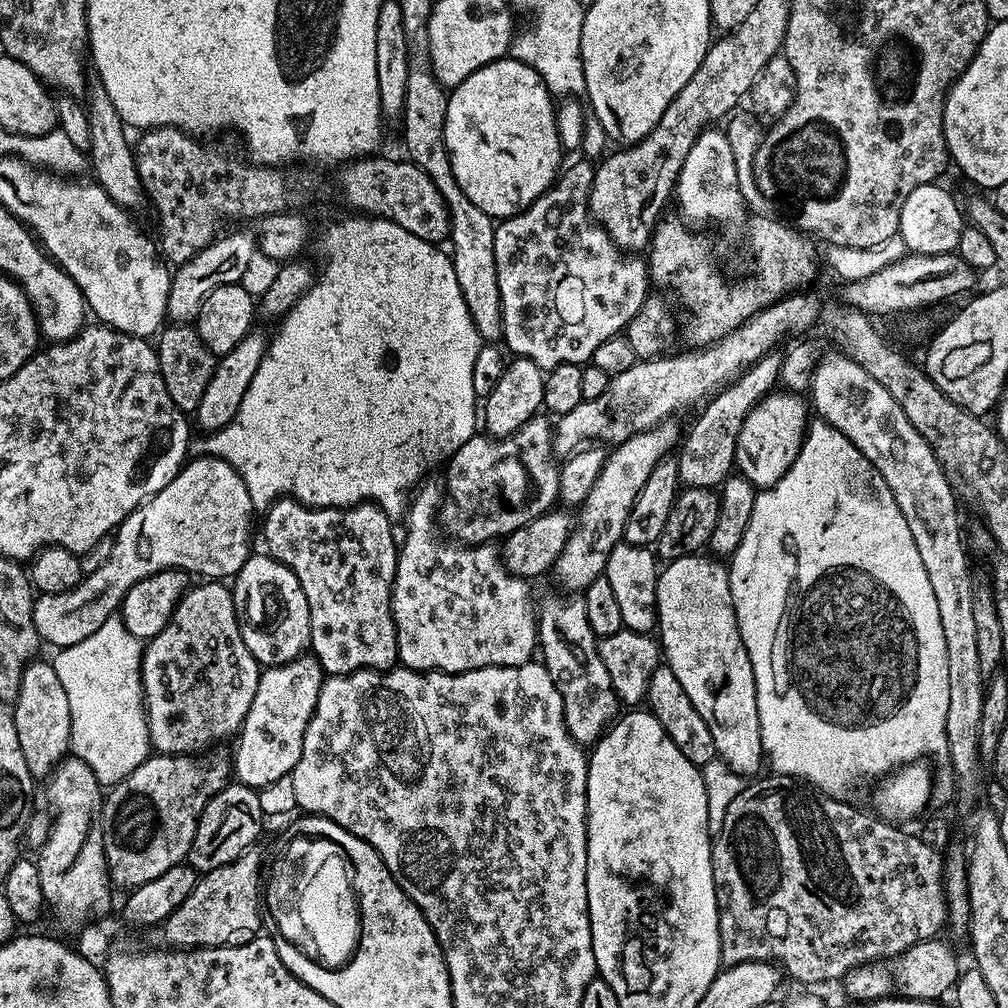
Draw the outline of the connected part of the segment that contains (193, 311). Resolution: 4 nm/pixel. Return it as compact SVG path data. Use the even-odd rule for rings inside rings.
M232 232L229 236L221 235L211 244L207 244L202 251L194 254L194 258L190 258L172 272L167 319L172 322L195 321L208 292L223 284L241 283L255 256L258 256L258 240L253 233L251 236L248 232Z

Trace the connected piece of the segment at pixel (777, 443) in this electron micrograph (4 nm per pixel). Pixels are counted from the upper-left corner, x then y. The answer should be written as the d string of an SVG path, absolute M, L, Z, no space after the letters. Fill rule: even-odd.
M773 390L762 397L746 414L737 435L735 467L739 475L755 484L757 489L772 487L786 470L790 470L794 458L798 458L809 423L810 408L803 395Z

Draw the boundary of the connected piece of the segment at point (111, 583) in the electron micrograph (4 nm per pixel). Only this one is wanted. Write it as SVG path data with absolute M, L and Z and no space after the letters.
M203 454L197 456L197 460L195 460L195 458L189 459L184 467L180 469L178 475L175 476L165 488L158 490L158 494L154 494L150 499L144 501L143 504L139 504L139 506L120 523L120 527L115 529L114 532L116 545L111 545L111 547L108 548L108 559L101 562L93 572L87 573L87 575L81 579L77 588L71 588L65 592L45 592L37 595L35 599L33 599L32 621L38 630L41 641L43 641L45 645L53 644L53 649L59 650L66 646L74 646L74 642L82 642L82 638L94 634L94 630L98 630L98 626L102 626L102 622L106 622L111 616L117 615L120 603L124 601L124 595L130 590L130 586L134 586L154 574L165 572L168 568L178 568L188 574L197 572L200 578L207 578L212 582L220 582L225 578L235 577L236 572L242 570L242 566L249 558L250 549L248 549L248 543L252 540L252 515L254 515L254 509L250 502L250 490L246 490L246 482L242 482L242 478L236 473L234 466L230 466L224 460L219 460L217 456L206 456Z

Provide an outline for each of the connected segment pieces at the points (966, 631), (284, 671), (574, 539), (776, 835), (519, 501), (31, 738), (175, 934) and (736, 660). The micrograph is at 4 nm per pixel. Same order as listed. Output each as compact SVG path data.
M832 350L829 356L828 353L821 355L816 369L810 373L810 392L811 388L810 404L815 415L842 430L842 434L858 446L886 482L890 494L894 494L894 502L898 502L898 510L902 510L906 526L910 526L910 534L914 534L922 566L926 566L930 587L938 602L942 638L946 638L946 667L950 682L950 703L946 705L948 764L959 791L961 788L964 792L976 792L980 788L978 772L982 763L978 750L978 722L982 718L986 680L978 662L978 626L974 622L976 584L968 565L969 549L965 537L964 540L960 537L960 512L952 493L953 481L926 438L922 438L922 434L914 430L914 422L906 418L906 410L894 402L894 394L890 394L874 374L866 374L858 362L843 352Z
M305 654L285 664L265 667L258 678L258 691L250 710L235 737L234 776L247 788L265 790L271 784L287 777L302 758L302 738L306 738L306 726L318 706L318 694L322 690L326 674L316 657Z
M672 418L664 420L645 432L634 434L626 442L615 445L605 455L602 474L598 474L598 482L594 482L594 488L590 490L590 494L586 494L584 503L579 505L580 517L575 517L565 548L558 554L554 565L556 580L564 587L561 589L580 594L590 586L590 582L594 582L594 578L604 575L610 550L614 550L614 546L624 539L626 518L630 518L630 506L634 506L638 490L646 486L650 470L654 470L654 466L658 466L658 462L681 443L682 428L680 430L676 422Z
M767 775L745 783L742 794L730 802L730 810L726 810L726 818L722 818L722 830L715 833L712 841L714 886L720 907L720 958L725 965L767 960L775 962L787 975L789 972L798 983L804 984L800 986L816 986L812 984L824 984L827 980L839 981L850 970L863 964L891 961L903 956L906 950L918 942L941 935L940 927L945 927L948 919L948 903L944 897L944 856L937 849L926 846L926 842L922 842L915 831L903 832L900 829L903 827L871 811L863 812L852 804L843 804L843 799L819 792L795 776Z
M544 414L531 416L514 434L493 438L487 434L470 437L446 461L448 473L442 479L442 499L438 523L449 537L462 544L500 542L527 523L549 511L557 503L560 491L560 464L552 450L553 421Z
M33 659L24 665L22 682L10 711L14 718L14 730L18 730L18 743L22 746L22 758L26 758L26 766L33 778L44 778L52 769L69 755L72 739L70 738L70 701L66 699L66 689L47 659Z
M256 850L242 853L234 862L218 866L197 879L190 898L162 921L164 940L169 949L233 948L250 942L262 928L262 876Z
M693 554L670 560L659 569L656 578L658 643L662 649L663 663L674 670L674 678L678 678L682 690L686 690L686 698L694 702L694 710L702 714L710 729L710 738L714 738L718 759L726 762L726 766L730 766L730 770L740 776L752 778L761 771L760 764L762 768L766 760L762 730L758 722L754 670L750 666L750 654L746 654L746 646L738 630L738 618L734 614L728 564L715 555L704 555Z

